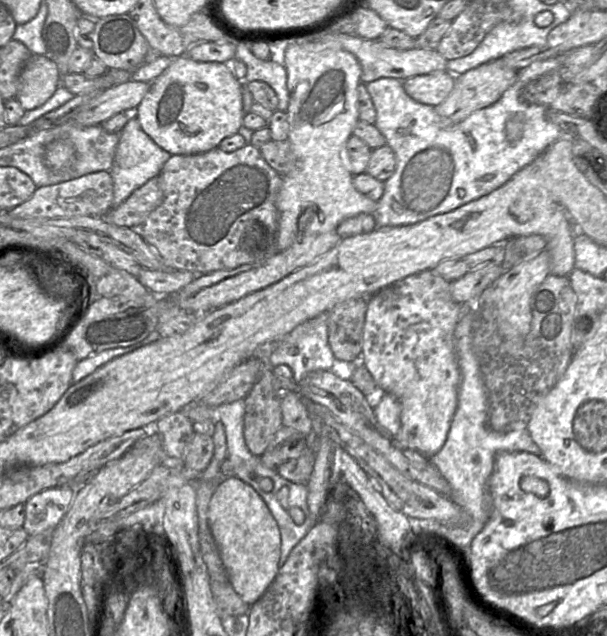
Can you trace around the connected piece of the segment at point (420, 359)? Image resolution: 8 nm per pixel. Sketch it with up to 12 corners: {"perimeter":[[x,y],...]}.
{"perimeter":[[433,270],[368,297],[361,362],[431,460],[457,408],[462,305]]}

